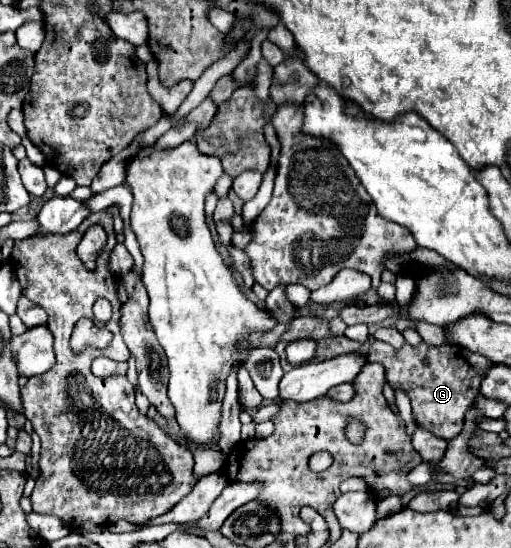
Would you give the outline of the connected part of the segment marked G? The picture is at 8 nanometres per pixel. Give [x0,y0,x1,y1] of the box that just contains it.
[369,341,491,439]

